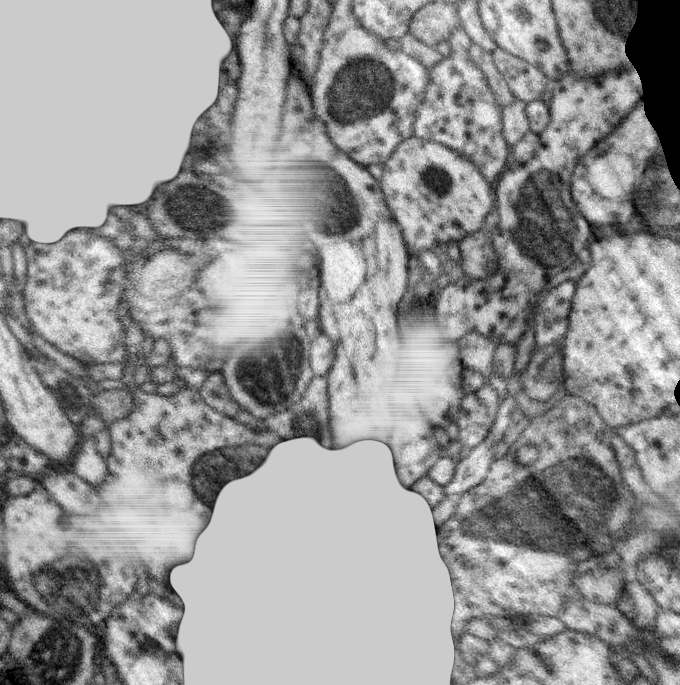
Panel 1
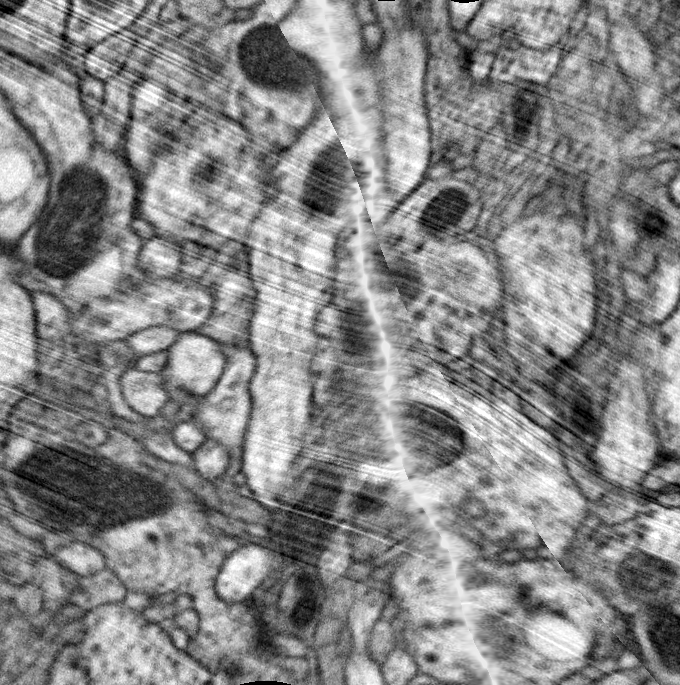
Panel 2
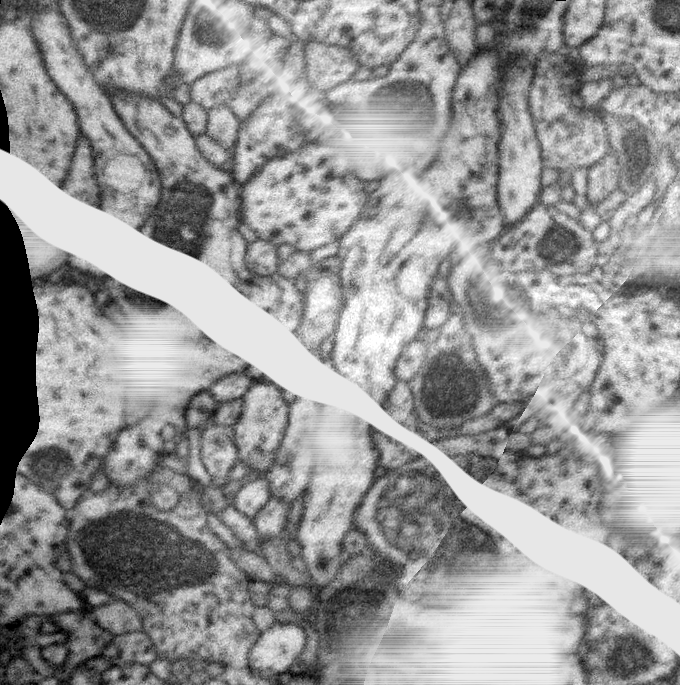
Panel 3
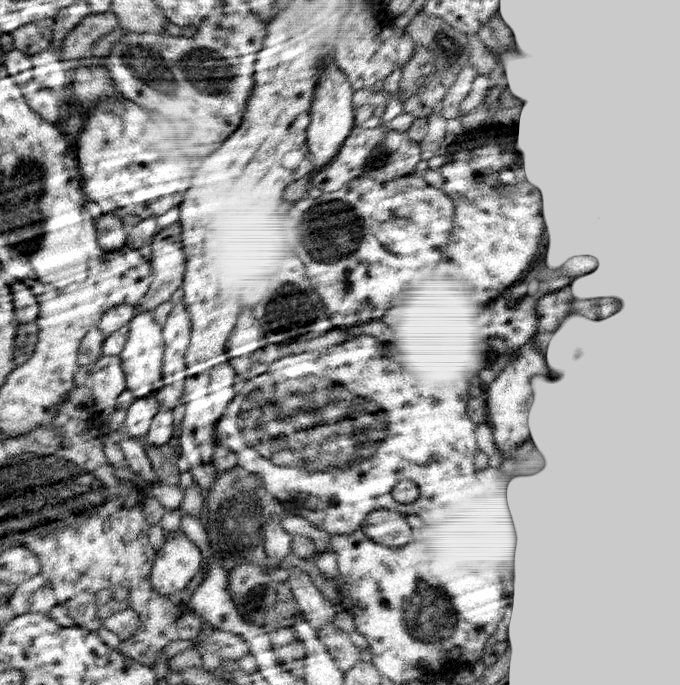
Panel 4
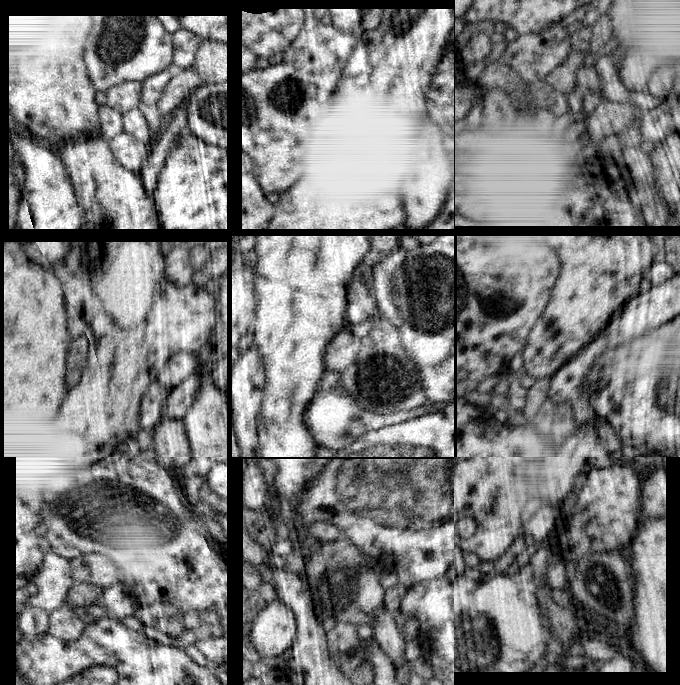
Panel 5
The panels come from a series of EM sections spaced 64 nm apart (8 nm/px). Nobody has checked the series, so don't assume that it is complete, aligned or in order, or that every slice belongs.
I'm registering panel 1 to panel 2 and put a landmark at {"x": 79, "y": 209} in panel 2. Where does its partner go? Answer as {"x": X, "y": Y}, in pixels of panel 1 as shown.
{"x": 541, "y": 204}

